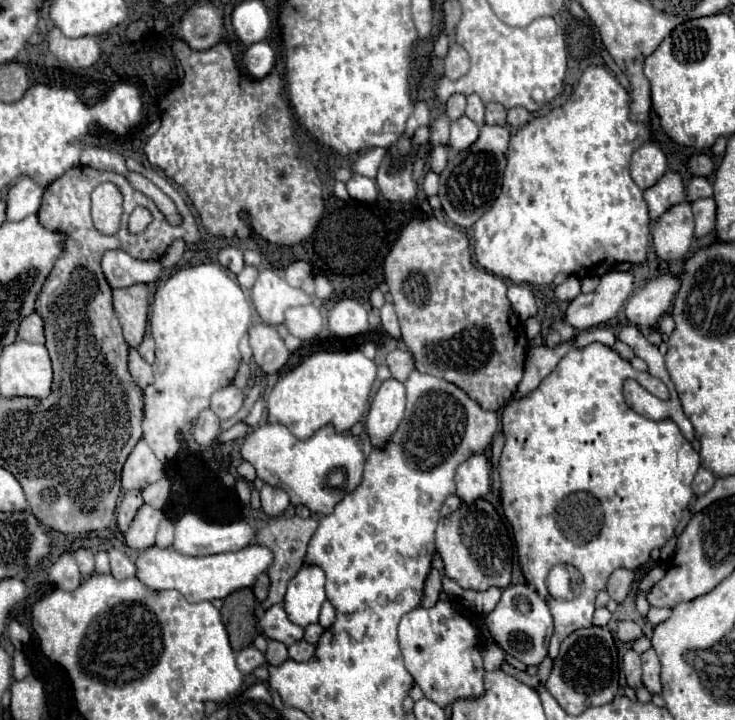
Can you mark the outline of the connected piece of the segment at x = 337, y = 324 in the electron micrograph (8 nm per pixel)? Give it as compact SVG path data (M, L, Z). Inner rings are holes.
M341 300L329 312L329 328L341 338L365 334L369 330L367 310L357 300Z

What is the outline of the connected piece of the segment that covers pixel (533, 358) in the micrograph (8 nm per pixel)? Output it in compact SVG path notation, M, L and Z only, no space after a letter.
M575 336L569 342L556 348L533 346L529 350L529 356L527 356L527 362L525 362L525 374L523 374L523 380L517 388L515 400L521 400L523 396L527 396L527 392L535 390L557 368L559 360L569 352L573 339L575 339Z

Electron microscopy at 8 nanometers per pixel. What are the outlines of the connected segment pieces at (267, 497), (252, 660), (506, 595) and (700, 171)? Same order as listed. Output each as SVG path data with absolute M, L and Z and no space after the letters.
M263 486L261 488L261 508L267 516L281 516L289 506L289 496L281 488Z
M247 646L237 654L237 668L243 674L253 674L253 670L263 662L265 662L265 654L261 654L255 646Z
M513 584L503 590L503 596L495 610L487 616L487 628L493 640L511 656L521 660L525 666L539 666L547 656L547 642L553 632L553 616L545 600L527 586L527 584Z
M695 154L695 156L691 156L689 162L687 162L687 170L689 170L689 174L693 174L693 176L703 176L703 178L707 178L709 174L713 174L715 162L713 162L713 158L707 156L707 154Z

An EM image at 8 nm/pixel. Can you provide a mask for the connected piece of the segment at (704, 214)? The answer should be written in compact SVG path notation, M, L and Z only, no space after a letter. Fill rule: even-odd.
M701 198L691 204L693 216L695 216L695 238L703 238L715 228L715 200L713 198Z

